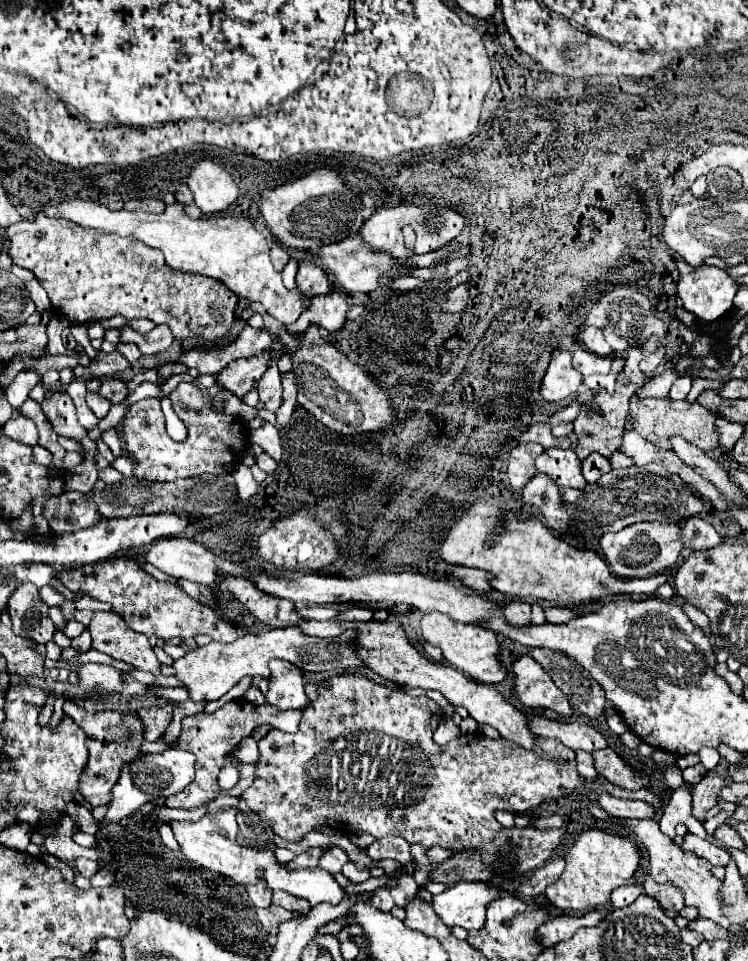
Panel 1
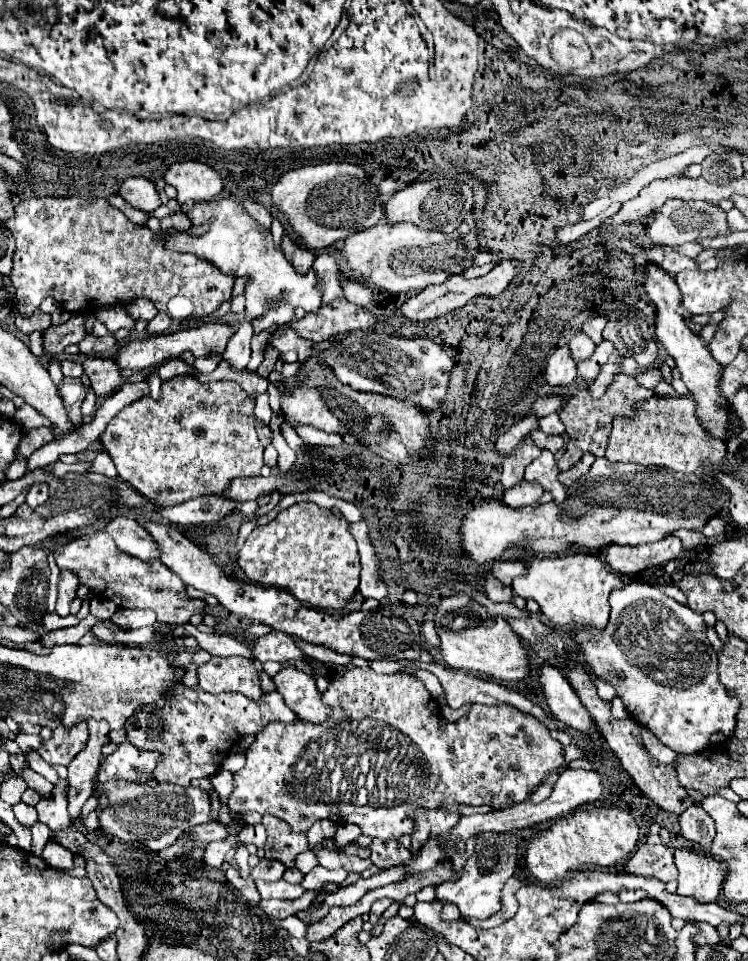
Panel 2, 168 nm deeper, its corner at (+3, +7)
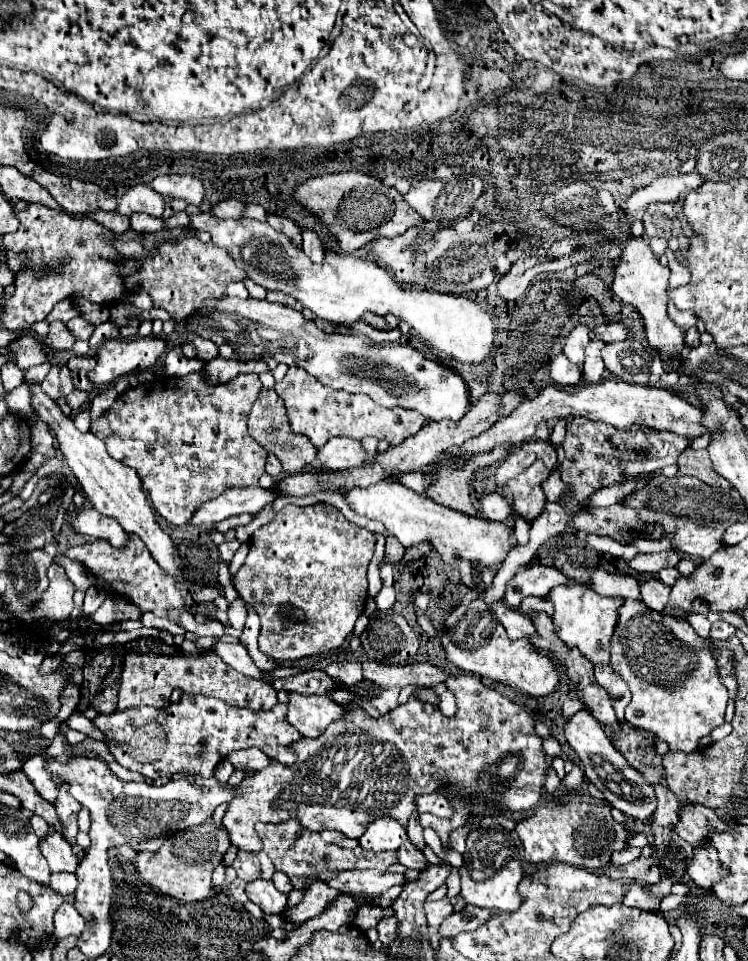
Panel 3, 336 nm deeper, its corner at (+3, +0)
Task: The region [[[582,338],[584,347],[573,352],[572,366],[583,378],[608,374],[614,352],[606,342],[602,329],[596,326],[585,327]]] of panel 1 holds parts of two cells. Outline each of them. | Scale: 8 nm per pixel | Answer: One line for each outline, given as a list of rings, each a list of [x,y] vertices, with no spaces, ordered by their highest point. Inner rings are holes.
[[[596,326],[585,327],[583,330],[583,346],[585,350],[599,355],[599,357],[612,357],[614,352],[606,342],[602,329]]]
[[[583,347],[573,352],[572,366],[586,378],[594,374],[608,374],[611,359],[611,357],[599,357]]]

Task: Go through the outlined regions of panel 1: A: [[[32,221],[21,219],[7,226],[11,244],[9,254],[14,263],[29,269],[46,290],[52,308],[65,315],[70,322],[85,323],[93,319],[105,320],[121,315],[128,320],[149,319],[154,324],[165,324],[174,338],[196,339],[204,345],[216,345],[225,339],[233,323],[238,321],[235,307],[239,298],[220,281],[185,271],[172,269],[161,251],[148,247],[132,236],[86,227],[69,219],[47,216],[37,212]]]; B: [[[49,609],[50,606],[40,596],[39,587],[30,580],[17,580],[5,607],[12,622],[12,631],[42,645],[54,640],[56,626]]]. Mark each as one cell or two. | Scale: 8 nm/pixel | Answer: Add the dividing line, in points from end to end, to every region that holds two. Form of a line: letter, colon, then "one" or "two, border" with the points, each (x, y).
A: one
B: one

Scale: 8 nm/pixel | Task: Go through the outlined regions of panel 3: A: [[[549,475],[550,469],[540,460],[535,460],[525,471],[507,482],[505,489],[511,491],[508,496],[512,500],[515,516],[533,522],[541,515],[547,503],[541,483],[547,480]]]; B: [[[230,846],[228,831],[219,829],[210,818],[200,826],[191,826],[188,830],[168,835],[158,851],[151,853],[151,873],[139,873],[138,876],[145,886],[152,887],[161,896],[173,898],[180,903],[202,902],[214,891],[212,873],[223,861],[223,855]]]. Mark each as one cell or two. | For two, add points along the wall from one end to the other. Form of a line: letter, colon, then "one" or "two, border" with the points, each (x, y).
A: one
B: one

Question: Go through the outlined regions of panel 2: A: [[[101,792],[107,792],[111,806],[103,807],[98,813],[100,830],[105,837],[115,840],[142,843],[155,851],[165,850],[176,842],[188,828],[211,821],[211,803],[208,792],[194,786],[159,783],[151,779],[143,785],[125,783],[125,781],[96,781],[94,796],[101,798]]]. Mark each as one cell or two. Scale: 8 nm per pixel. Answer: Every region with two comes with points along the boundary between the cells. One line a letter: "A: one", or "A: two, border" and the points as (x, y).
A: one

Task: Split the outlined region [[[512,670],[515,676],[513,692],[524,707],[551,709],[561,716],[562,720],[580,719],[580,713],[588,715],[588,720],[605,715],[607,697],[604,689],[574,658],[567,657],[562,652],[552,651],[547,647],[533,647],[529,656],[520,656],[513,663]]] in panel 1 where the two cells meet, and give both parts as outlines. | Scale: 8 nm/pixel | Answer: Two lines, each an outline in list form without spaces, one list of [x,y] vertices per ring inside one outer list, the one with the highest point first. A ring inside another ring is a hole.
[[[533,647],[529,656],[532,656],[538,662],[556,686],[568,697],[574,710],[572,719],[580,719],[580,713],[588,715],[586,718],[588,720],[604,717],[604,705],[607,700],[604,689],[594,681],[594,678],[588,674],[588,671],[584,670],[584,667],[581,667],[574,658],[567,657],[559,651],[552,651],[552,649],[547,647]]]
[[[520,656],[512,667],[514,673],[513,692],[519,703],[527,708],[539,708],[541,710],[551,709],[555,711],[562,720],[570,720],[574,714],[574,710],[568,697],[556,686],[551,677],[538,664],[532,656]]]

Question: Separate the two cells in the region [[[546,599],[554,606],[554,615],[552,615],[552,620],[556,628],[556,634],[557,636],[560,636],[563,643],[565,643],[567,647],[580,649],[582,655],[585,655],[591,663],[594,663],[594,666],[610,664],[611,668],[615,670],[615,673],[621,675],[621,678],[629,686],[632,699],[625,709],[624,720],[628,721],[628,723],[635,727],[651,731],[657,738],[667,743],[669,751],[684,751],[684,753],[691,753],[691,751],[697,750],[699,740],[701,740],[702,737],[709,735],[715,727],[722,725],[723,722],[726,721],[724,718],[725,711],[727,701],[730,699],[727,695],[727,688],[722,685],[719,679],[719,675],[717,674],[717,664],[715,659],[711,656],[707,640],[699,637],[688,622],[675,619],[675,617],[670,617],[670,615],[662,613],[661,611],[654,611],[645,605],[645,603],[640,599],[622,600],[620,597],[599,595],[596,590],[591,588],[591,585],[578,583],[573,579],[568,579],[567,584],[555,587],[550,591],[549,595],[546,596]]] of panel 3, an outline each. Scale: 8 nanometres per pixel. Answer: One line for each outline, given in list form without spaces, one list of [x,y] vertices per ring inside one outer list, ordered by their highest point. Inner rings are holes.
[[[568,579],[567,584],[558,585],[550,591],[546,599],[554,606],[552,615],[557,636],[567,647],[581,650],[594,666],[610,664],[610,641],[618,622],[619,608],[624,600],[620,597],[599,595],[591,585]]]
[[[626,599],[619,608],[618,622],[610,641],[610,666],[629,686],[632,699],[624,712],[631,725],[651,731],[669,746],[669,751],[691,753],[699,740],[726,721],[727,688],[717,674],[717,664],[711,656],[707,640],[702,639],[686,621],[650,609],[638,599]]]

